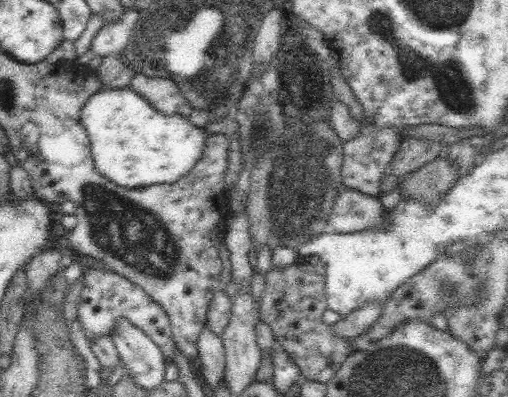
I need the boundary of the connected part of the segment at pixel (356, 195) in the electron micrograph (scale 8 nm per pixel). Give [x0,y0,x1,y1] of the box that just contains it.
[327,188,387,233]

